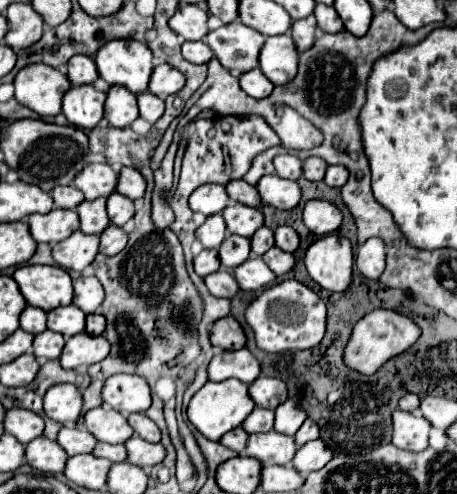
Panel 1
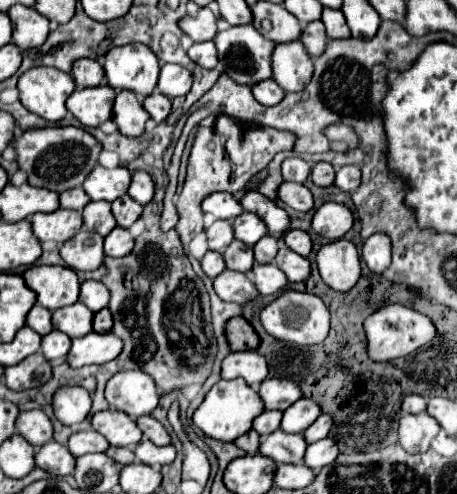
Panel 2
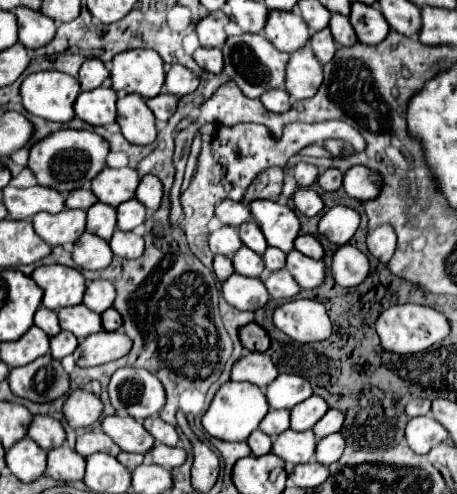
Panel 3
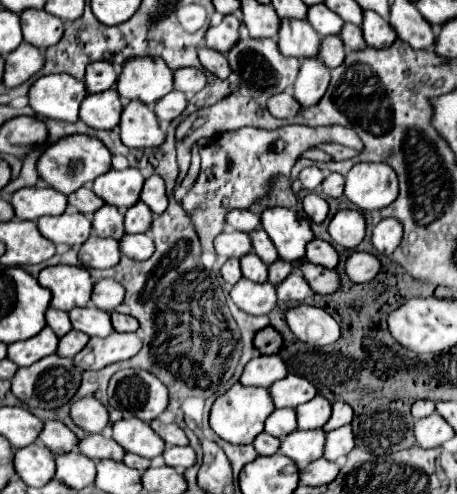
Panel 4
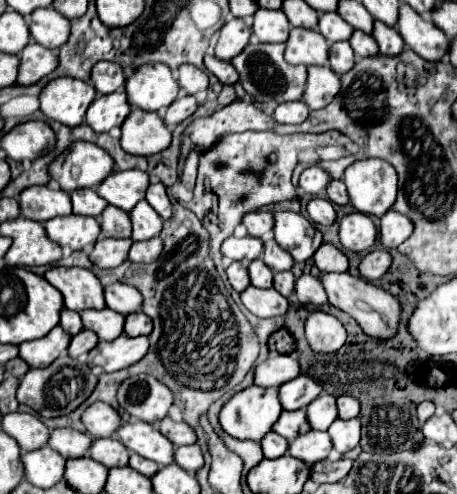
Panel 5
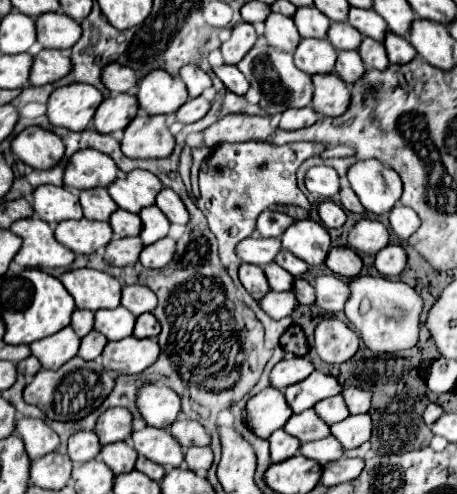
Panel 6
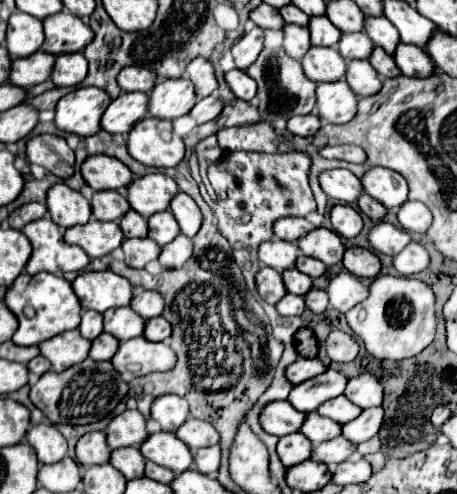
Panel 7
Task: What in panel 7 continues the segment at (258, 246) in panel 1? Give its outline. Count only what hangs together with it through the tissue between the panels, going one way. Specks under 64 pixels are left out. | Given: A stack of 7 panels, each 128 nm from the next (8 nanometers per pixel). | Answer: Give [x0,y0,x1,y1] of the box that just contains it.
[304,288,328,314]

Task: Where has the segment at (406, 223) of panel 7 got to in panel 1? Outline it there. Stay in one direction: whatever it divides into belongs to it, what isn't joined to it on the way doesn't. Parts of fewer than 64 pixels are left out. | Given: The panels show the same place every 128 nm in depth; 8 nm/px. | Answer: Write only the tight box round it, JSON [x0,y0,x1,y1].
[356,238,386,280]

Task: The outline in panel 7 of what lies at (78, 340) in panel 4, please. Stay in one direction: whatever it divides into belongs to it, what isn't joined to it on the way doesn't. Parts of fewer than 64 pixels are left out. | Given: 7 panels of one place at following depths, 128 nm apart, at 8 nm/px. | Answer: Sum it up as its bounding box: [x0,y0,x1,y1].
[90,332,120,360]

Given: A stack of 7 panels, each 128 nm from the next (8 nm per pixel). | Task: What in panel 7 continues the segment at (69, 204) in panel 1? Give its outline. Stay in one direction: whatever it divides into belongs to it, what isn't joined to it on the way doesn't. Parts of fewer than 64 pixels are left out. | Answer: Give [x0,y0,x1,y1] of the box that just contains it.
[90,190,130,220]

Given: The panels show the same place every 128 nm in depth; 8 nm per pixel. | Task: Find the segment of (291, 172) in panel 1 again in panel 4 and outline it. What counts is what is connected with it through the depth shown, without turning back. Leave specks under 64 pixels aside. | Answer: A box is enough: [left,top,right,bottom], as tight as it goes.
[298,166,324,192]

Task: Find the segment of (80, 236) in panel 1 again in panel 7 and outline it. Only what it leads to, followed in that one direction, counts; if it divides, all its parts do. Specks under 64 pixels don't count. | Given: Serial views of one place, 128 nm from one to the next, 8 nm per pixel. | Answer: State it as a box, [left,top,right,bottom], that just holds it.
[120,238,160,268]

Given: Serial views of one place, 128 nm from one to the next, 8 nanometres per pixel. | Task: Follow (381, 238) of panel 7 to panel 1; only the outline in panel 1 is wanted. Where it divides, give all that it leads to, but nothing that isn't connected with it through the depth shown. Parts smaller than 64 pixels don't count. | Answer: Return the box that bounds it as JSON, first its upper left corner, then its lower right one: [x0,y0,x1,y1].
[302,200,342,236]

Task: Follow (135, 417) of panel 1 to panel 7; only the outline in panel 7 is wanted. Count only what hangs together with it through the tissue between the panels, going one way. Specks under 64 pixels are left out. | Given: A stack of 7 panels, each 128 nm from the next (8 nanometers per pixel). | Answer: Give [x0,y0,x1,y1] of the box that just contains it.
[176,418,220,452]

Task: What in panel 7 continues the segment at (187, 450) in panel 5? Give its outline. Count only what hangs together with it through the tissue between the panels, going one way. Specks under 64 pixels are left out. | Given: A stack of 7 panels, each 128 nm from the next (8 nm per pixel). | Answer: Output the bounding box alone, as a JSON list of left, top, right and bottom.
[194,446,220,476]

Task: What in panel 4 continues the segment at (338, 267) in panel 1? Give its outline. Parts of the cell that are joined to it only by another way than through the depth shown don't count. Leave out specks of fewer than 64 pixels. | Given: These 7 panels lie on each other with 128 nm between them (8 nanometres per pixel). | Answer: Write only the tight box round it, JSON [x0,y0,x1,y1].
[346,252,378,282]

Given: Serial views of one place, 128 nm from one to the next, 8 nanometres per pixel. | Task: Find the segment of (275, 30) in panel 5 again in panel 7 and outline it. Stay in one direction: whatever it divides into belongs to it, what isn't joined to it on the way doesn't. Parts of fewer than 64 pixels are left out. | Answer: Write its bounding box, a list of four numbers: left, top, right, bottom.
[282,24,310,60]

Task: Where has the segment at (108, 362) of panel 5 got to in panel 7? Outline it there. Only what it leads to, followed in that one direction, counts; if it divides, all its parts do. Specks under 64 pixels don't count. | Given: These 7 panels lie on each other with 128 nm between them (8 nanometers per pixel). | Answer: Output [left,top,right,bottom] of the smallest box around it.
[110,336,176,376]

